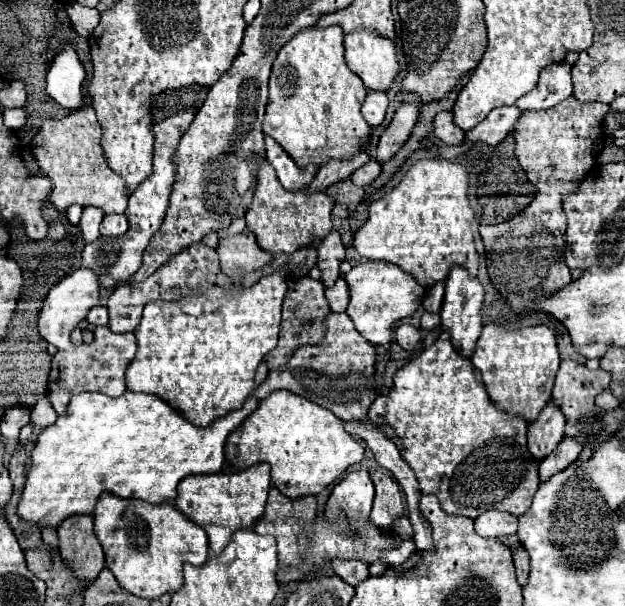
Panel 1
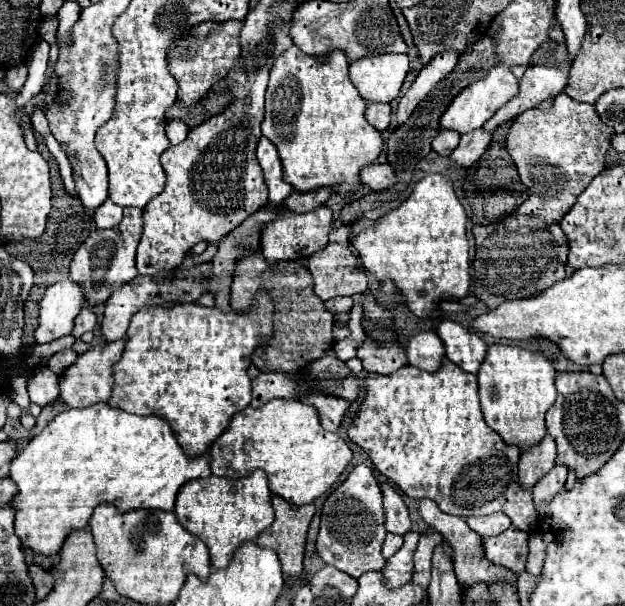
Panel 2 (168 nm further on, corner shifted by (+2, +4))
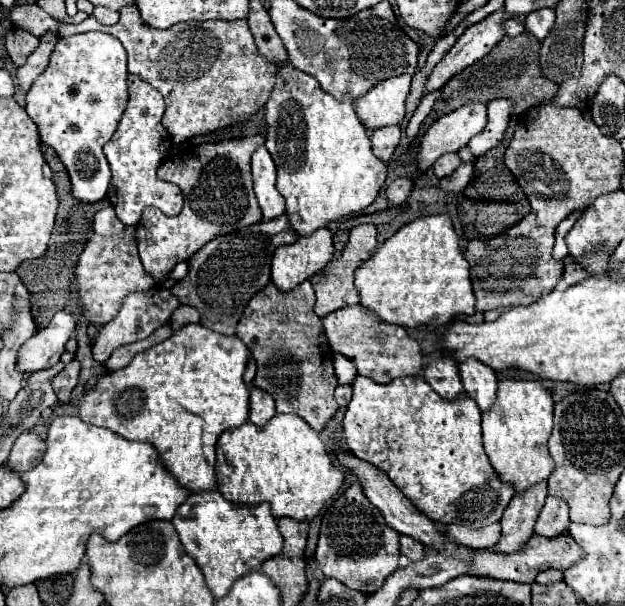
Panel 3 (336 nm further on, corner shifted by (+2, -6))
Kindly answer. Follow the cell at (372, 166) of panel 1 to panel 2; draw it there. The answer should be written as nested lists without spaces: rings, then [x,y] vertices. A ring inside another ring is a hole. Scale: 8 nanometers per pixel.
[[[374,163],[366,169],[362,169],[360,179],[364,185],[368,185],[374,191],[384,191],[384,189],[390,189],[396,185],[394,169],[390,165],[380,165],[380,163]]]

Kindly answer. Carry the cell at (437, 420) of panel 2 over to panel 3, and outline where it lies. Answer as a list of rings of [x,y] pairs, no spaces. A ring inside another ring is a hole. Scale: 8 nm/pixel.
[[[356,377],[352,389],[354,395],[342,423],[352,455],[386,473],[390,481],[416,505],[416,509],[432,521],[440,521],[444,525],[458,523],[468,527],[484,527],[502,519],[510,497],[514,495],[514,487],[504,483],[490,465],[490,459],[482,447],[480,409],[472,397],[462,393],[450,401],[442,399],[422,377],[400,377],[386,385],[374,383],[368,377]]]

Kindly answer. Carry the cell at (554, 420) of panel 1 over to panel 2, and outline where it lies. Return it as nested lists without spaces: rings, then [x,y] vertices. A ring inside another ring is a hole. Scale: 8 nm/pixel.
[[[544,437],[544,441],[532,447],[528,453],[524,451],[518,469],[520,487],[532,489],[554,467],[554,459],[556,459],[556,443],[550,437]]]

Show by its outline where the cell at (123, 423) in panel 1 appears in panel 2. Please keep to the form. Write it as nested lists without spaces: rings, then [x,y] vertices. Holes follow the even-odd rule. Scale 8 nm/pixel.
[[[96,403],[86,409],[66,409],[58,413],[12,461],[10,477],[18,485],[18,495],[10,501],[16,511],[14,529],[24,549],[32,549],[42,555],[60,553],[66,537],[76,529],[86,529],[94,507],[110,503],[118,511],[134,509],[162,509],[172,511],[178,489],[192,479],[210,475],[210,457],[190,457],[178,445],[168,421],[148,415],[128,415],[120,409],[112,409],[106,403]]]

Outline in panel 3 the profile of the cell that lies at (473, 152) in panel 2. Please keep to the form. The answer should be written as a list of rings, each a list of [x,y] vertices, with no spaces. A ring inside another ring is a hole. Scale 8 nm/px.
[[[472,161],[462,163],[452,175],[440,179],[440,187],[446,191],[452,191],[452,193],[460,193],[468,185],[472,173],[474,173],[474,163]]]

